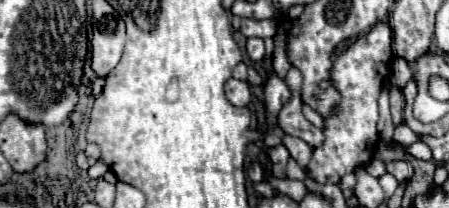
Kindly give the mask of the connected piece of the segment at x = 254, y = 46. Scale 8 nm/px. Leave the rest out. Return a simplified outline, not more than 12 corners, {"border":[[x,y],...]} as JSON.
{"border":[[248,38],[246,51],[255,61],[265,56],[262,38]]}

